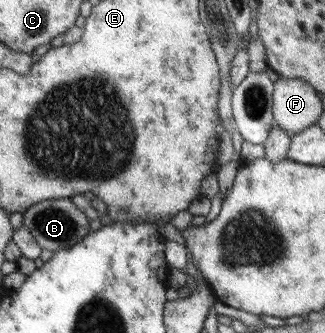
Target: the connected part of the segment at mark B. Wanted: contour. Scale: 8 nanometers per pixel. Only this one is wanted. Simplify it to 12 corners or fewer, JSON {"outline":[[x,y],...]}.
{"outline":[[71,198],[35,203],[23,226],[42,249],[76,245],[91,230]]}

